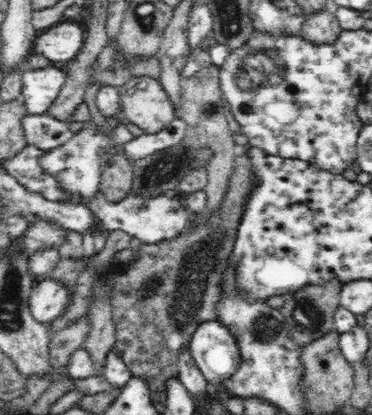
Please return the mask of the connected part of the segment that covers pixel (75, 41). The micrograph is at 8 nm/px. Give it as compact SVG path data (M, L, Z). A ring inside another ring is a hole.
M65 22L42 30L34 40L32 53L46 61L69 62L79 54L84 43L85 28Z

